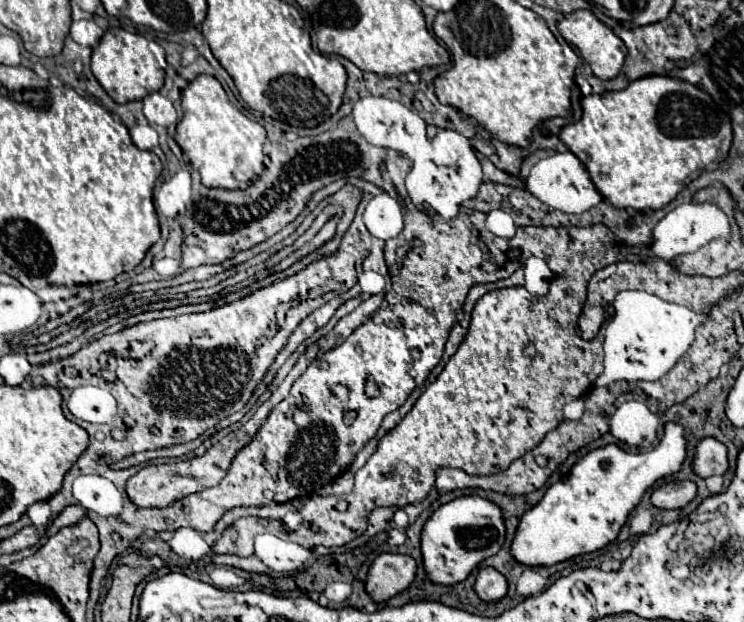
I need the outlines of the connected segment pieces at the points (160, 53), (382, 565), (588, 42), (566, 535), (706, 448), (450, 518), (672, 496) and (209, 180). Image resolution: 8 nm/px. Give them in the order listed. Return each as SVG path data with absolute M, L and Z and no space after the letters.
M108 28L92 52L92 72L108 96L118 104L126 104L160 90L167 67L165 51L157 42L146 39L142 34L126 32L124 28Z
M380 554L366 576L366 592L372 602L380 604L400 594L416 576L416 562L402 554Z
M574 10L572 14L566 14L560 18L558 22L558 32L562 34L562 38L566 42L570 42L572 46L576 46L584 58L584 62L592 68L594 76L602 78L602 80L610 80L614 76L618 76L622 64L624 64L624 56L626 56L626 46L624 42L608 28L604 26L590 10Z
M666 424L664 436L650 452L624 452L616 444L588 452L572 470L554 482L544 498L528 510L516 528L510 546L512 558L530 568L554 566L580 554L596 552L616 540L630 510L640 502L642 494L662 476L680 470L686 456L684 428L680 424Z
M704 438L696 446L692 470L700 478L710 478L714 474L724 474L728 470L726 446L714 438Z
M480 496L456 498L440 506L424 524L420 536L420 550L424 560L424 572L430 582L452 586L464 582L466 576L484 558L494 556L504 544L504 520L500 508Z
M668 482L660 488L656 488L650 496L650 502L656 508L684 508L692 498L696 496L696 484L694 482Z
M198 76L196 80L192 80L184 92L182 92L182 120L176 126L176 136L174 140L178 142L178 146L182 148L184 156L188 158L188 162L192 164L192 168L196 168L202 176L202 184L208 188L246 188L254 178L258 178L264 170L264 140L266 140L266 130L262 124L258 124L256 120L244 116L226 96L222 84L214 78L214 76Z

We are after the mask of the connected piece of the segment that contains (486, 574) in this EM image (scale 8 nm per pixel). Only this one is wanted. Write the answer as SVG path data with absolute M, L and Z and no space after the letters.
M480 568L478 576L476 576L474 590L476 590L480 600L496 602L496 600L500 600L506 594L508 584L506 584L506 578L498 570L494 570L494 568Z

